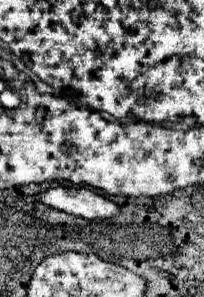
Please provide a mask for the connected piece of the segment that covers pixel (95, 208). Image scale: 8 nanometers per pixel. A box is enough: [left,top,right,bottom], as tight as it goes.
[39,185,121,219]

